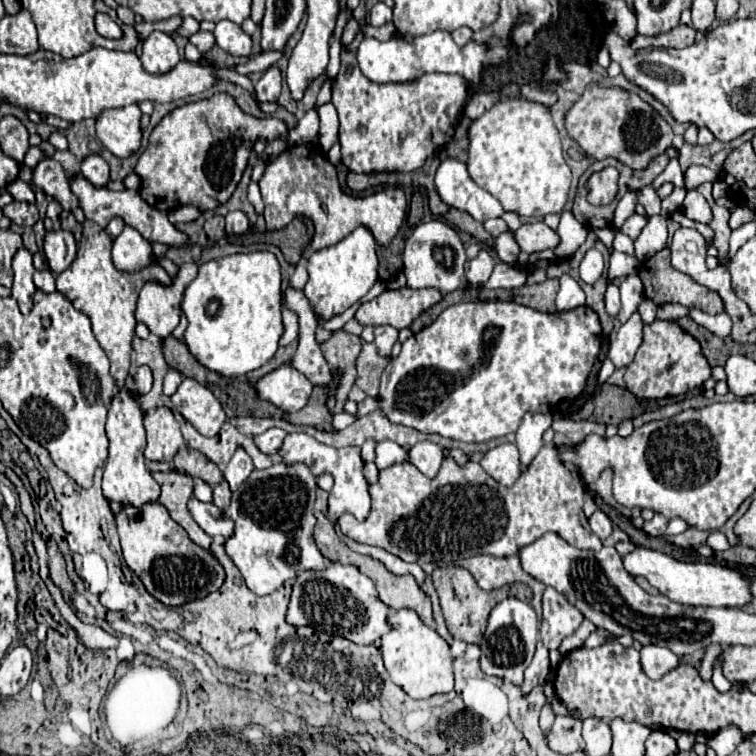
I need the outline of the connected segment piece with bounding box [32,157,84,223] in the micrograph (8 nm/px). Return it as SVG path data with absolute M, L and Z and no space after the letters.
M44 157L42 161L38 161L38 165L32 169L32 185L42 191L48 197L54 197L62 203L62 207L66 211L72 211L74 217L82 223L84 221L84 213L78 207L78 199L72 195L66 173L62 169L62 165L58 161L54 161L52 157Z

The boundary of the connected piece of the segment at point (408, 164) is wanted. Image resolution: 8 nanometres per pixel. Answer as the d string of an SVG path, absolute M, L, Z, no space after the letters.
M342 49L340 73L332 85L332 103L340 117L342 163L356 173L420 169L426 157L444 149L454 135L466 95L466 81L446 73L428 73L412 83L378 85L362 75L356 55Z

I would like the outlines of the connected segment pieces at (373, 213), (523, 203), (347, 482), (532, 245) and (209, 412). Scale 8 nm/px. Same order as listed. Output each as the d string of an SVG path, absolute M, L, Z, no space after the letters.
M290 145L274 161L266 165L260 179L264 199L266 229L282 229L296 215L304 215L314 223L312 249L324 249L344 239L354 227L366 225L380 245L388 245L407 216L408 203L404 191L388 187L368 197L352 197L341 189L337 170L318 147Z
M506 99L494 103L484 115L472 121L468 127L468 173L478 187L492 193L506 211L516 211L522 217L544 217L548 213L560 213L566 199L568 187L572 181L570 167L564 161L558 129L552 121L548 107L532 103L526 99Z
M290 433L284 439L282 445L282 461L284 463L306 463L314 475L322 475L322 473L332 473L334 477L334 487L330 491L330 499L328 499L328 509L330 509L330 517L338 519L342 513L352 513L356 519L366 519L368 511L370 511L370 495L368 495L368 481L362 473L364 461L360 459L360 449L358 447L346 447L346 449L336 449L336 447L328 447L318 443L314 437L306 435L306 433Z
M526 223L516 231L516 241L522 251L536 253L544 249L556 249L560 243L560 237L556 231L552 231L546 223Z
M184 379L178 391L172 395L172 403L186 421L190 421L198 433L216 435L226 421L220 401L212 395L210 389L196 383L194 379Z

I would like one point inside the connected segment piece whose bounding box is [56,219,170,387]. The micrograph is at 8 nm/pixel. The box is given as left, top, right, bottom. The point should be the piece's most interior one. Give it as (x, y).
(95, 287)

